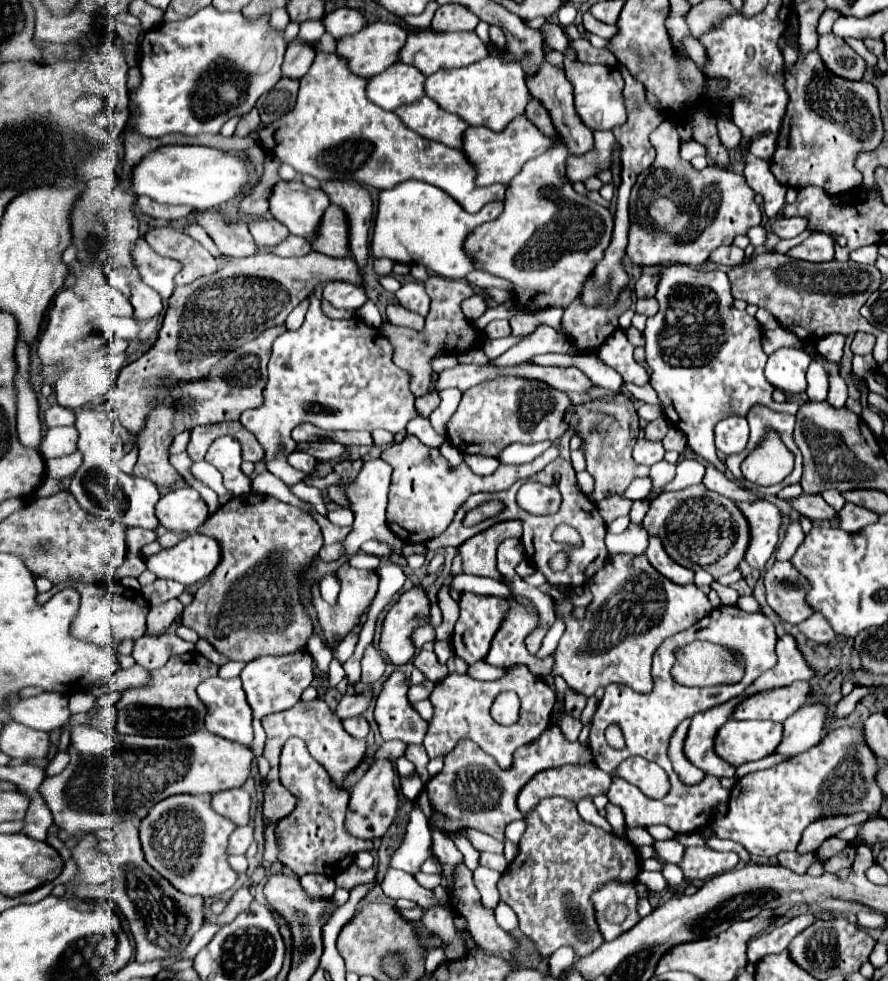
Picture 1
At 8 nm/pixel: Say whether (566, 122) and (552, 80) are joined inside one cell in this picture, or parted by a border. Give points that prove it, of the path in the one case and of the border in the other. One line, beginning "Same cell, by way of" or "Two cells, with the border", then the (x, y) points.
Same cell, by way of (562, 88)

